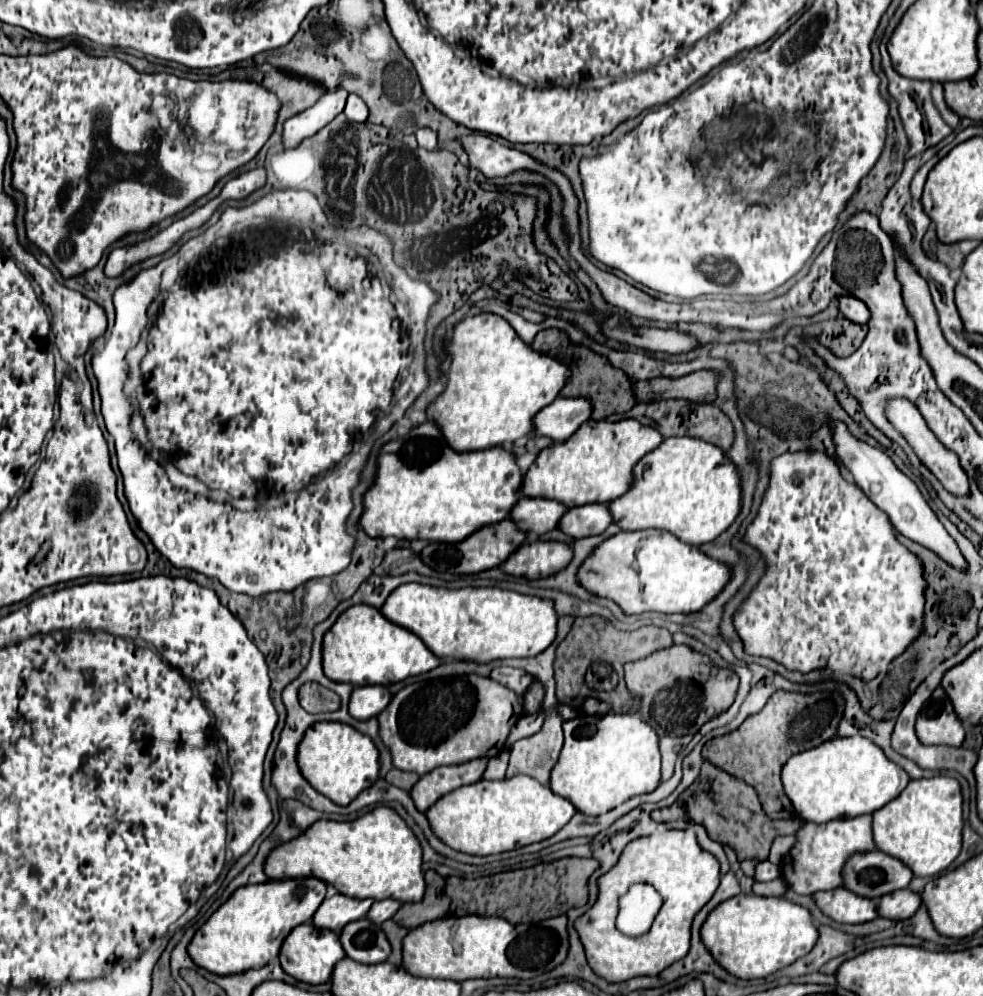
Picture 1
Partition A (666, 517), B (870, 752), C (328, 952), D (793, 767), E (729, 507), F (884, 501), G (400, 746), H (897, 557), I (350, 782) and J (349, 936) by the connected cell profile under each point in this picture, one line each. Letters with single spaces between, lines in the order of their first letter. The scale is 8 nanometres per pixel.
A E
B D
C
F
G
H
I
J

